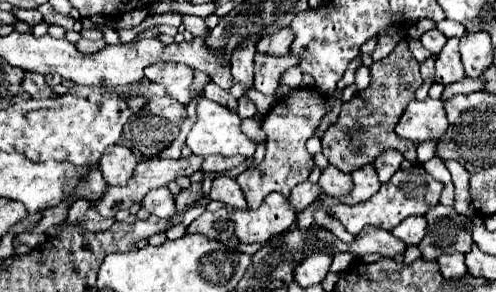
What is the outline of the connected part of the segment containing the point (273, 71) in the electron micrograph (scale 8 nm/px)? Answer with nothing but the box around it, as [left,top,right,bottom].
[255,54,299,96]

